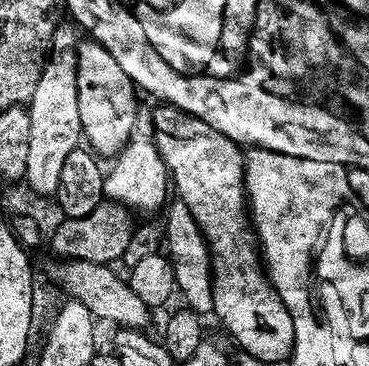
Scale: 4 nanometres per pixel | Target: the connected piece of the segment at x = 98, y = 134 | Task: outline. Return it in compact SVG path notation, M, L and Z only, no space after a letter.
M92 39L82 40L77 47L77 86L79 87L81 131L88 148L97 155L119 154L135 133L133 128L137 125L137 97L139 98L137 86L131 79L127 79L126 72L123 71L123 67L119 67L111 51L107 51L98 41Z

